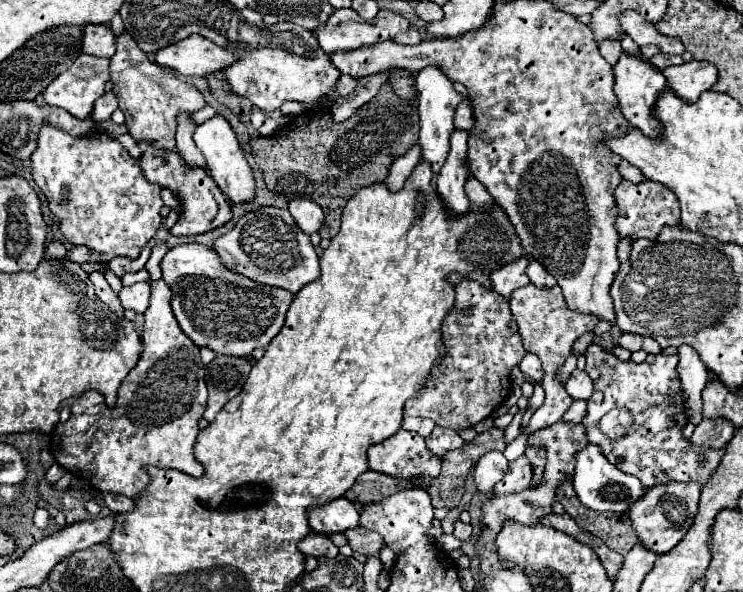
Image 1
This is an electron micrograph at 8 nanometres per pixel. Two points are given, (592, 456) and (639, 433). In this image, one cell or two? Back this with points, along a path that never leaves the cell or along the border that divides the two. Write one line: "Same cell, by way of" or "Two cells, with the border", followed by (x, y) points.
Two cells, with the border (589, 443), (599, 446), (600, 450), (603, 450), (604, 456), (610, 461), (610, 464), (613, 464), (620, 472), (638, 478), (645, 489)

